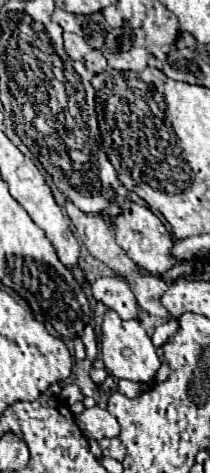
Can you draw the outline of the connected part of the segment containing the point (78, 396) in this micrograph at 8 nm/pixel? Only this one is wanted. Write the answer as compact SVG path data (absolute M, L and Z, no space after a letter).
M68 384L68 386L64 386L64 390L62 390L62 394L60 394L68 404L74 404L74 402L78 402L78 400L84 400L84 394L80 392L80 388L76 386L76 384Z

